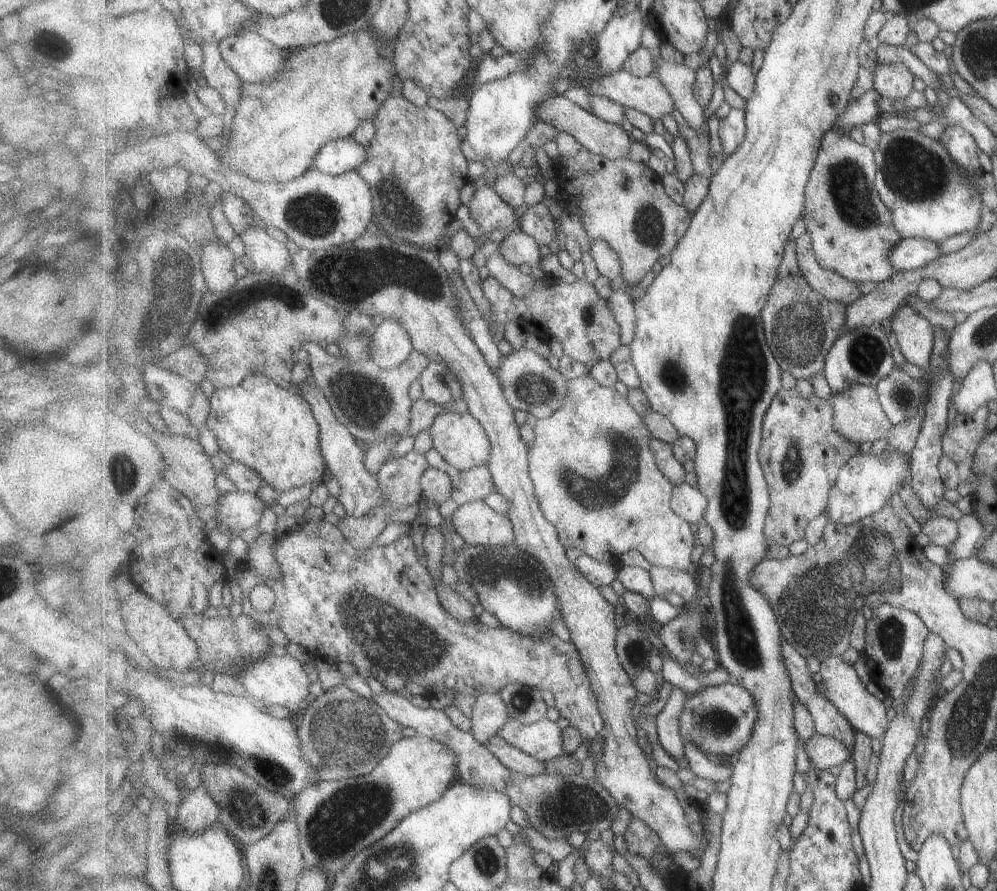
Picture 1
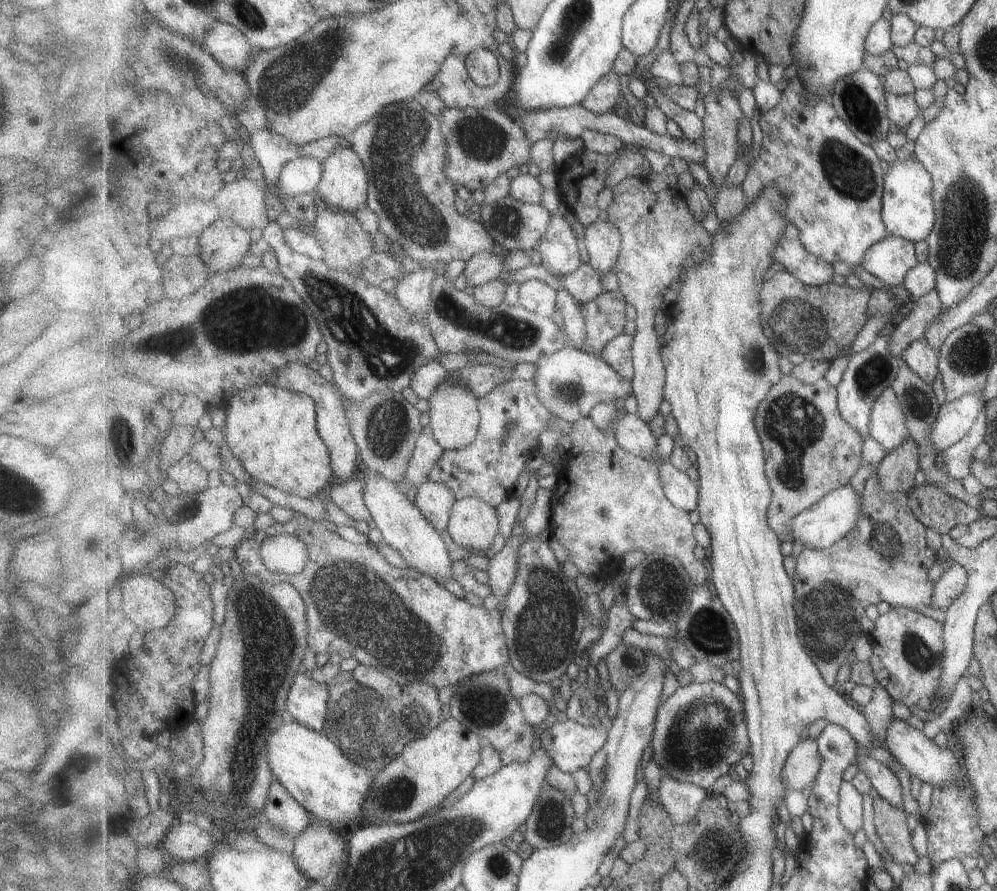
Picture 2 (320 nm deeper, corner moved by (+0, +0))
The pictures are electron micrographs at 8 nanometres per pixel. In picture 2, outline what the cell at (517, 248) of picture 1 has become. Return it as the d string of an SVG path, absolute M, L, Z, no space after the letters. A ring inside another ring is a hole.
M481 251L465 262L462 273L466 282L473 287L481 286L486 282L497 280L503 276L503 258L505 251L501 254L495 251Z

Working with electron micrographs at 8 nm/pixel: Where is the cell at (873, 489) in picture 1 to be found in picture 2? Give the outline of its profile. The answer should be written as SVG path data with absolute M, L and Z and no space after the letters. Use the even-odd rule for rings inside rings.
M847 484L830 492L823 500L815 506L797 515L790 524L790 535L793 543L803 543L808 549L824 549L835 544L840 538L847 536L856 528L862 511L862 498L859 493Z

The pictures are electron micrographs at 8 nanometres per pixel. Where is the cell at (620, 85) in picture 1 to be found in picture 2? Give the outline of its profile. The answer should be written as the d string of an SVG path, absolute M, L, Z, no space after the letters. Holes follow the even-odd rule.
M611 71L589 91L580 105L595 114L608 113L619 105L622 98L619 75Z

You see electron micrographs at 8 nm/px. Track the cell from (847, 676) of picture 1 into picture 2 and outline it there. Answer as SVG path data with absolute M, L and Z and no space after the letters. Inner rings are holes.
M894 719L888 728L884 742L886 748L893 757L897 757L904 769L922 782L931 784L933 788L959 785L959 782L961 782L963 770L961 770L961 763L957 760L957 756L953 754L953 750L949 750L948 747L941 748L941 746L937 746L933 739L927 738L919 729L913 728L911 724Z

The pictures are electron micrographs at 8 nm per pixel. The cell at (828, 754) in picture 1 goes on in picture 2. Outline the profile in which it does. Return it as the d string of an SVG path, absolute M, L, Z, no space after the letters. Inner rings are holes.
M809 736L790 752L784 766L782 780L789 792L800 791L816 781L821 767L822 758L818 742Z

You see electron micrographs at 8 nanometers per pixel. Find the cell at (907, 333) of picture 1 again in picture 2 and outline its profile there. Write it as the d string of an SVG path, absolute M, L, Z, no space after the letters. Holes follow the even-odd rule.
M925 337L916 340L906 349L902 358L929 384L933 384L933 382L937 380L937 374L940 372L940 355L939 352L927 342Z

